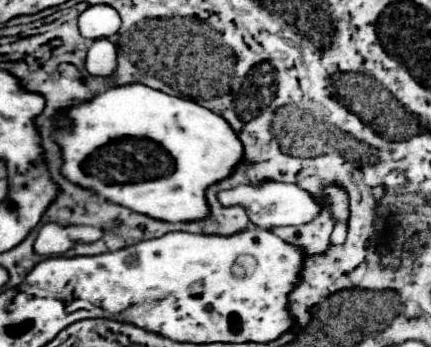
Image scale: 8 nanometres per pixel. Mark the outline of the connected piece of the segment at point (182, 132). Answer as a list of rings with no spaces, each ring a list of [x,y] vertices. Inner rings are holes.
[[[145,84],[113,86],[93,100],[69,108],[69,116],[73,120],[73,128],[65,128],[63,132],[57,130],[55,134],[65,158],[61,168],[63,176],[83,188],[95,190],[109,202],[123,204],[135,212],[153,216],[155,220],[181,222],[209,216],[211,208],[205,198],[207,188],[229,176],[229,172],[237,168],[241,152],[245,152],[245,148],[241,148],[241,140],[237,140],[237,134],[229,124],[225,124],[225,120],[221,120],[221,116],[193,100],[169,96]]]

